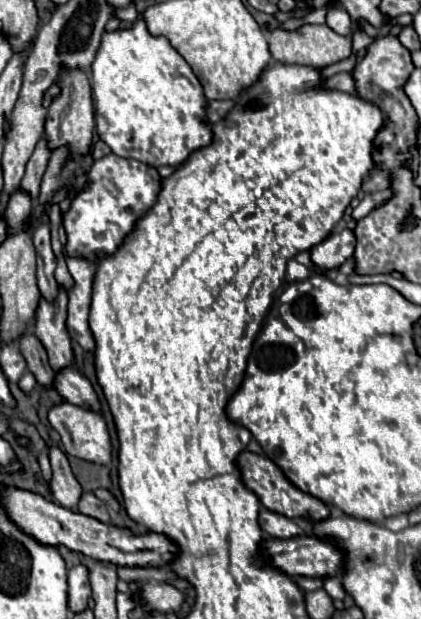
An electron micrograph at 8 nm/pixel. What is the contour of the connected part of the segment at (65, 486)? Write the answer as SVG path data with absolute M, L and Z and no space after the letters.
M48 446L48 456L50 456L50 464L52 464L52 474L54 474L54 478L50 482L54 500L64 508L76 508L76 504L82 496L82 486L74 478L68 458L64 456L64 452L58 446Z

